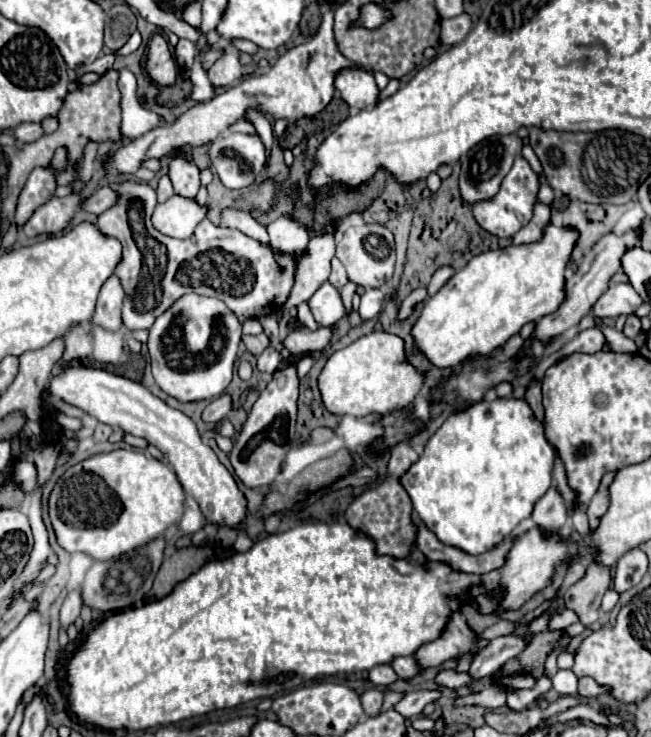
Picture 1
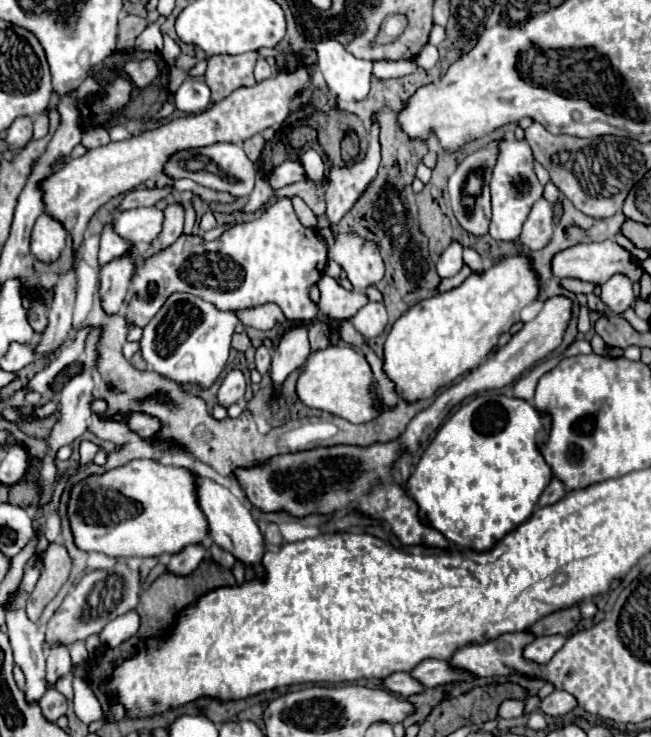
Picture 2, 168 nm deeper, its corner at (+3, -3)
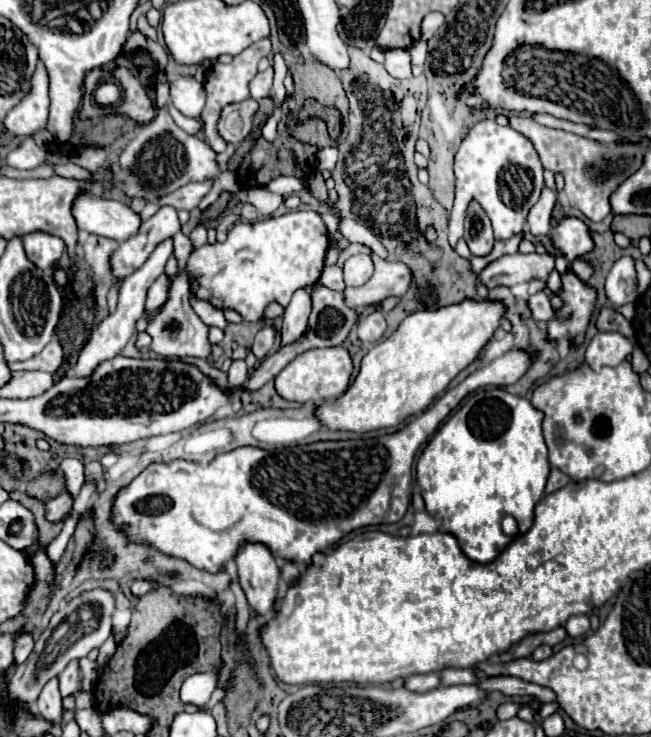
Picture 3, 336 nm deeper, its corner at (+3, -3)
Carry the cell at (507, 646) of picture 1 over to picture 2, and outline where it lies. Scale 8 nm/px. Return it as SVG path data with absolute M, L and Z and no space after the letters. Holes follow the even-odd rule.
M564 634L540 636L540 638L536 638L534 642L530 642L530 644L524 648L522 656L524 656L526 660L536 662L536 664L548 664L548 662L552 660L552 656L564 646L566 640L568 640L568 638L566 638Z

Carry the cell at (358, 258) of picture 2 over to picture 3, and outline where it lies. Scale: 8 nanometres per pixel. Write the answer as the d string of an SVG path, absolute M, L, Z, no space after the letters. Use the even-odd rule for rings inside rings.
M354 254L344 262L344 282L346 286L364 286L374 272L372 258L368 254Z

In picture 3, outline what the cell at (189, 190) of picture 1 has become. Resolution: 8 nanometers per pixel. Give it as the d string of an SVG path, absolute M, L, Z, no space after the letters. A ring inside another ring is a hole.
M164 240L164 244L156 246L156 250L152 252L152 256L144 262L142 268L138 268L134 274L126 276L124 282L122 282L122 288L120 288L120 298L118 298L118 308L114 314L110 314L106 320L102 320L100 324L94 326L92 334L90 334L90 340L88 344L84 346L84 350L80 352L80 358L78 358L78 364L76 364L76 370L74 374L76 376L90 376L96 368L96 364L100 364L102 360L108 360L112 356L116 356L118 352L122 352L122 348L126 346L126 342L130 340L130 336L134 334L134 326L136 326L136 320L142 318L144 314L144 300L146 300L146 290L150 288L150 284L160 276L164 274L164 266L166 266L166 260L172 256L172 240Z

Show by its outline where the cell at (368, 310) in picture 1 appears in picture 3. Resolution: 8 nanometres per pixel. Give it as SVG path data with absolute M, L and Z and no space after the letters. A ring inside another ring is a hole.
M378 310L360 318L360 322L358 322L358 338L362 342L374 344L374 342L382 340L384 332L386 332L386 320Z

